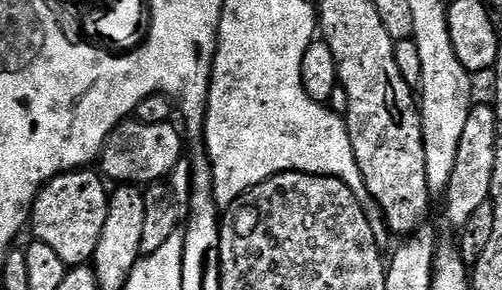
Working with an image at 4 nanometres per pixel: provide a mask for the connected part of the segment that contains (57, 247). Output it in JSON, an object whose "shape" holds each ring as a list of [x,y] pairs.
{"shape":[[[82,168],[57,175],[41,187],[33,202],[31,230],[33,226],[34,236],[51,253],[57,254],[65,268],[83,266],[92,259],[99,236],[103,236],[103,224],[107,224],[110,191],[105,190],[106,179],[100,173],[92,174],[91,171]]]}

